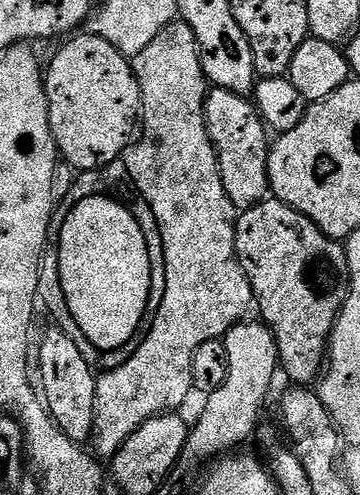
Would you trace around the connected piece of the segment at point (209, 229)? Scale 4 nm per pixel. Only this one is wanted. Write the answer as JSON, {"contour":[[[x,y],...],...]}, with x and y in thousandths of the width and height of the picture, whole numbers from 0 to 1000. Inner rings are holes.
{"contour":[[[503,38],[472,42],[458,63],[447,63],[447,71],[436,71],[436,79],[414,87],[414,95],[375,113],[369,137],[397,194],[392,275],[356,293],[336,323],[353,341],[361,372],[375,372],[378,386],[419,420],[419,438],[442,461],[436,479],[461,493],[464,608],[453,608],[453,632],[442,632],[442,648],[431,648],[431,665],[419,665],[408,697],[397,697],[397,705],[383,701],[344,737],[294,747],[267,768],[264,869],[253,875],[247,899],[261,921],[275,927],[317,923],[358,887],[358,879],[369,879],[369,871],[381,871],[381,863],[392,863],[414,846],[497,830],[517,814],[519,800],[533,800],[536,794],[531,743],[547,701],[558,701],[558,693],[628,683],[631,671],[650,657],[667,655],[694,624],[700,630],[708,606],[692,564],[653,513],[658,426],[636,394],[625,394],[608,323],[575,263],[569,208],[581,166],[558,135],[553,89],[547,71],[536,71],[536,55],[525,55],[525,46]]]}

